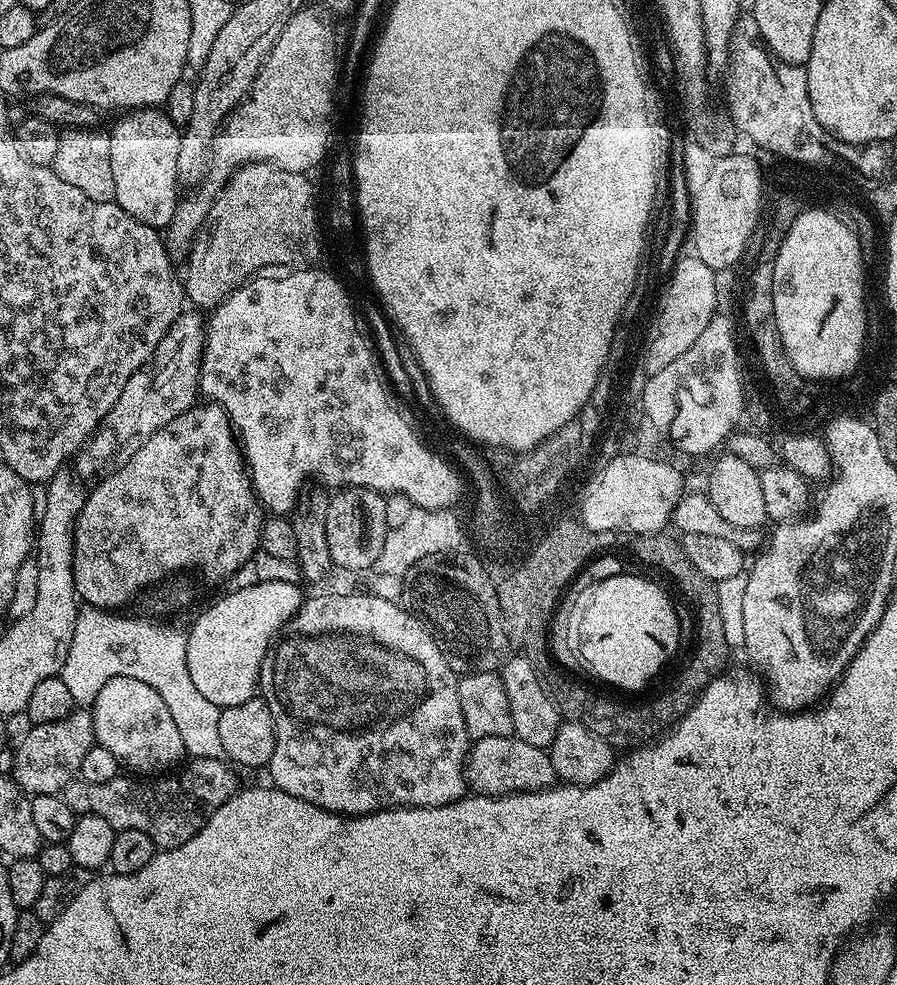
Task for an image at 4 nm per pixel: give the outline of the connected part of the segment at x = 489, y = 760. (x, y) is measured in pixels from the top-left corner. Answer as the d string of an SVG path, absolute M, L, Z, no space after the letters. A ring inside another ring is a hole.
M510 735L475 741L464 761L464 779L467 787L477 796L510 796L514 792L539 792L541 788L551 788L558 777L545 749L530 746L530 742L522 742L515 735Z

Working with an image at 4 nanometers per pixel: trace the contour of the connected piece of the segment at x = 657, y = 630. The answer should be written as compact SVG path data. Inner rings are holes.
M628 574L607 576L605 580L597 580L595 585L584 589L571 606L566 618L567 651L573 652L588 667L589 674L597 676L604 684L636 692L646 687L663 670L664 663L682 648L677 605L652 580Z

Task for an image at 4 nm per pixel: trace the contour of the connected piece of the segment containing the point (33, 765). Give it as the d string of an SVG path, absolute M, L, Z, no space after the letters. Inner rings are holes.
M84 706L77 707L58 722L33 724L30 734L26 734L22 743L15 745L11 779L29 797L63 793L64 787L79 777L82 758L86 758L86 750L90 750L95 743L92 714Z

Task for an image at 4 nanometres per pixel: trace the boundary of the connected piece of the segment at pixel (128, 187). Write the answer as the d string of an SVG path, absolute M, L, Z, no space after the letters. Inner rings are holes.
M156 106L128 110L110 128L110 170L114 178L115 203L138 222L157 230L167 229L178 203L178 150L181 129L167 111Z

